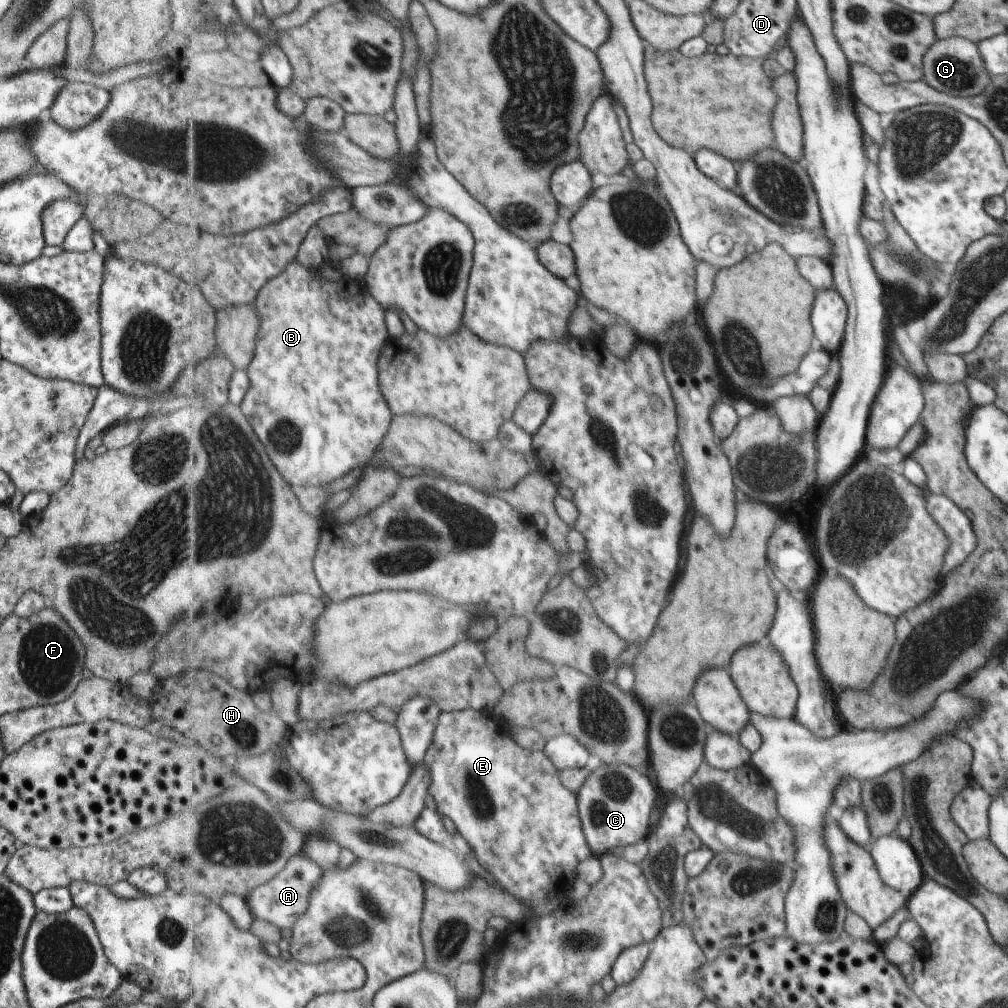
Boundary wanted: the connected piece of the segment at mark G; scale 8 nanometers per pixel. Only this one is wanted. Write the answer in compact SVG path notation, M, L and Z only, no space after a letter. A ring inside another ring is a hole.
M963 37L937 38L922 60L922 76L927 86L949 96L965 97L981 94L990 84L990 73L983 64L982 54L974 41Z

